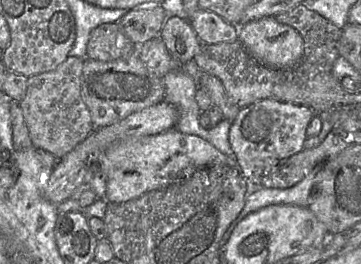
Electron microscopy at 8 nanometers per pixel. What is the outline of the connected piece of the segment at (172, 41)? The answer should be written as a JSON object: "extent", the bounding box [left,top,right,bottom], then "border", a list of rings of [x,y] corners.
{"extent":[160,17,201,63],"border":[[[167,17],[160,38],[177,63],[193,60],[201,42],[189,20],[183,17]]]}

